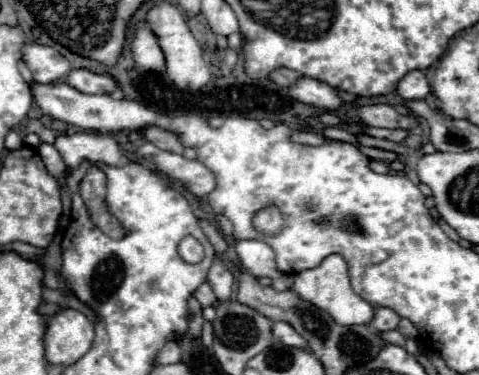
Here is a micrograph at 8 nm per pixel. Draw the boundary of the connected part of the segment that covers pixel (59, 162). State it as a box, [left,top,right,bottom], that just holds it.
[39,144,67,180]

